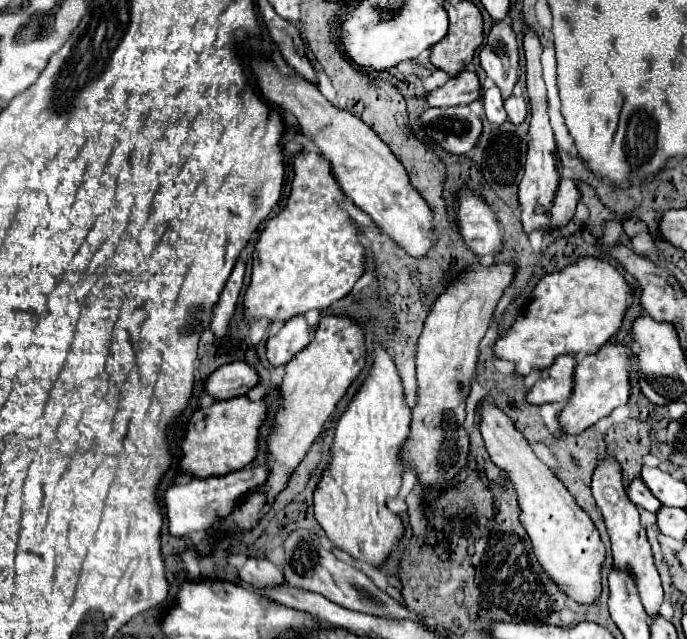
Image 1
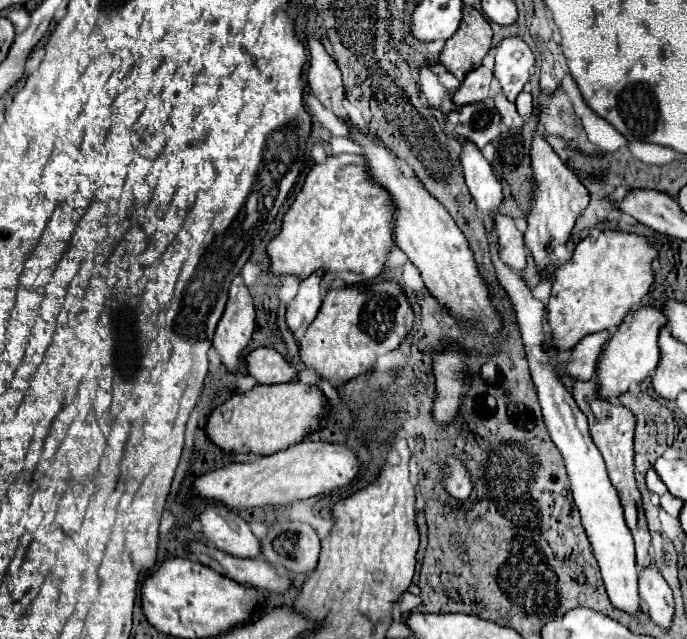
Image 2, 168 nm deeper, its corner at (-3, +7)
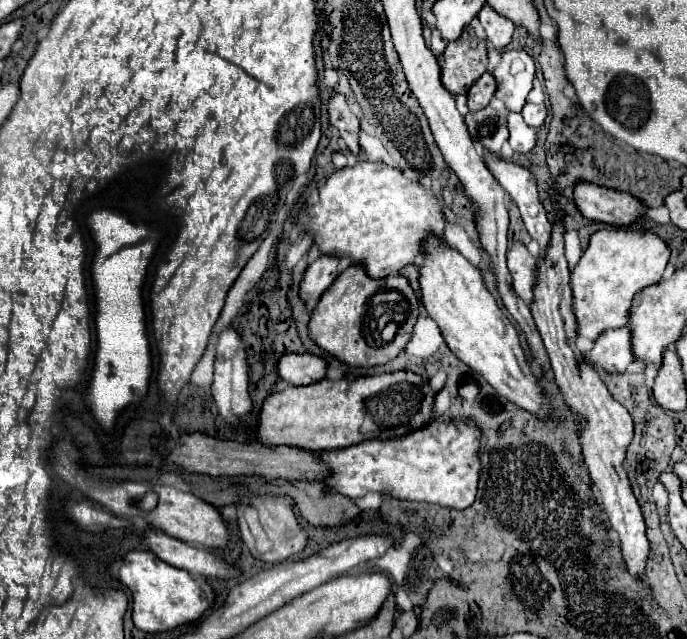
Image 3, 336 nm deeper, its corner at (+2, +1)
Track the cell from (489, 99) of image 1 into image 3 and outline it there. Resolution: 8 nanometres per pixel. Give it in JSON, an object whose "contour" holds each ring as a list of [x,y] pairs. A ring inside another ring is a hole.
{"contour":[[[510,112],[508,114],[508,130],[510,130],[510,146],[516,150],[516,152],[530,152],[536,144],[536,130],[526,126],[524,118],[516,112]]]}

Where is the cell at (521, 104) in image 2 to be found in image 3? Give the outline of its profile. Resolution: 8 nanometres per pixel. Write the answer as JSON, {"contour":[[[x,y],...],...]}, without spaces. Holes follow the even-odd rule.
{"contour":[[[528,102],[528,104],[522,108],[522,118],[524,118],[524,122],[526,122],[528,126],[538,128],[538,126],[542,126],[544,120],[546,120],[546,106],[544,106],[544,104],[530,104],[530,102]]]}

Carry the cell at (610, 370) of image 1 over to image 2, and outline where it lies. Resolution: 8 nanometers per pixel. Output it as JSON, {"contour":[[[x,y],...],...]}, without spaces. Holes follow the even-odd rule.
{"contour":[[[635,306],[629,310],[629,314],[625,316],[619,330],[611,334],[611,338],[603,350],[603,356],[599,360],[599,372],[597,372],[595,380],[599,382],[601,398],[613,398],[613,396],[627,392],[633,382],[641,382],[657,368],[657,364],[659,364],[657,336],[663,326],[667,326],[667,316],[663,314],[661,308]]]}

